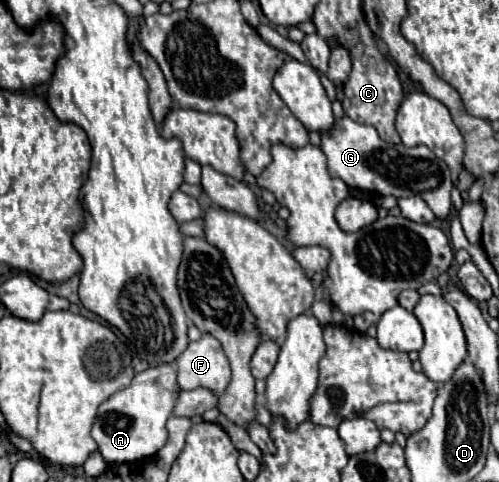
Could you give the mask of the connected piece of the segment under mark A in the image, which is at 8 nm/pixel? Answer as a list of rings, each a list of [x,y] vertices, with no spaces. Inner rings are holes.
[[[155,367],[151,371],[137,373],[131,385],[119,389],[107,401],[103,401],[97,409],[97,419],[91,429],[91,437],[95,439],[103,459],[107,463],[133,463],[155,455],[165,445],[165,423],[171,417],[179,391],[175,369]]]

